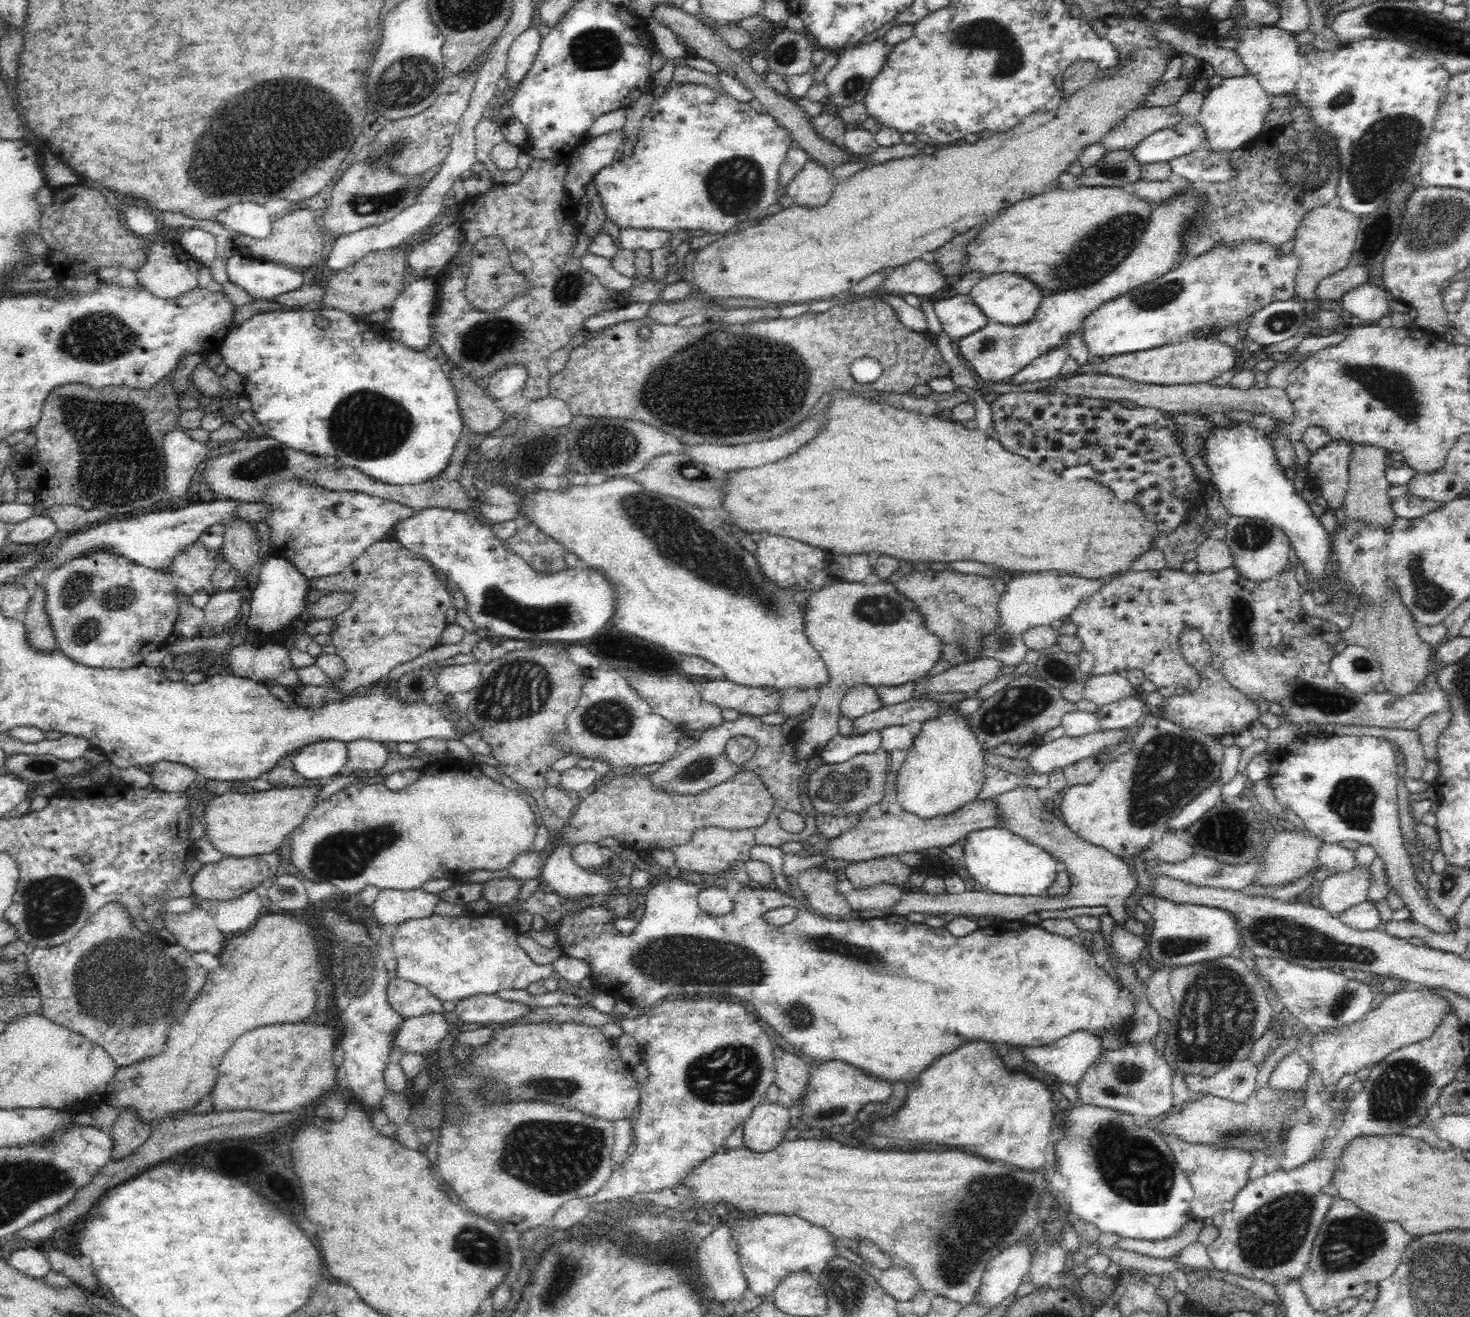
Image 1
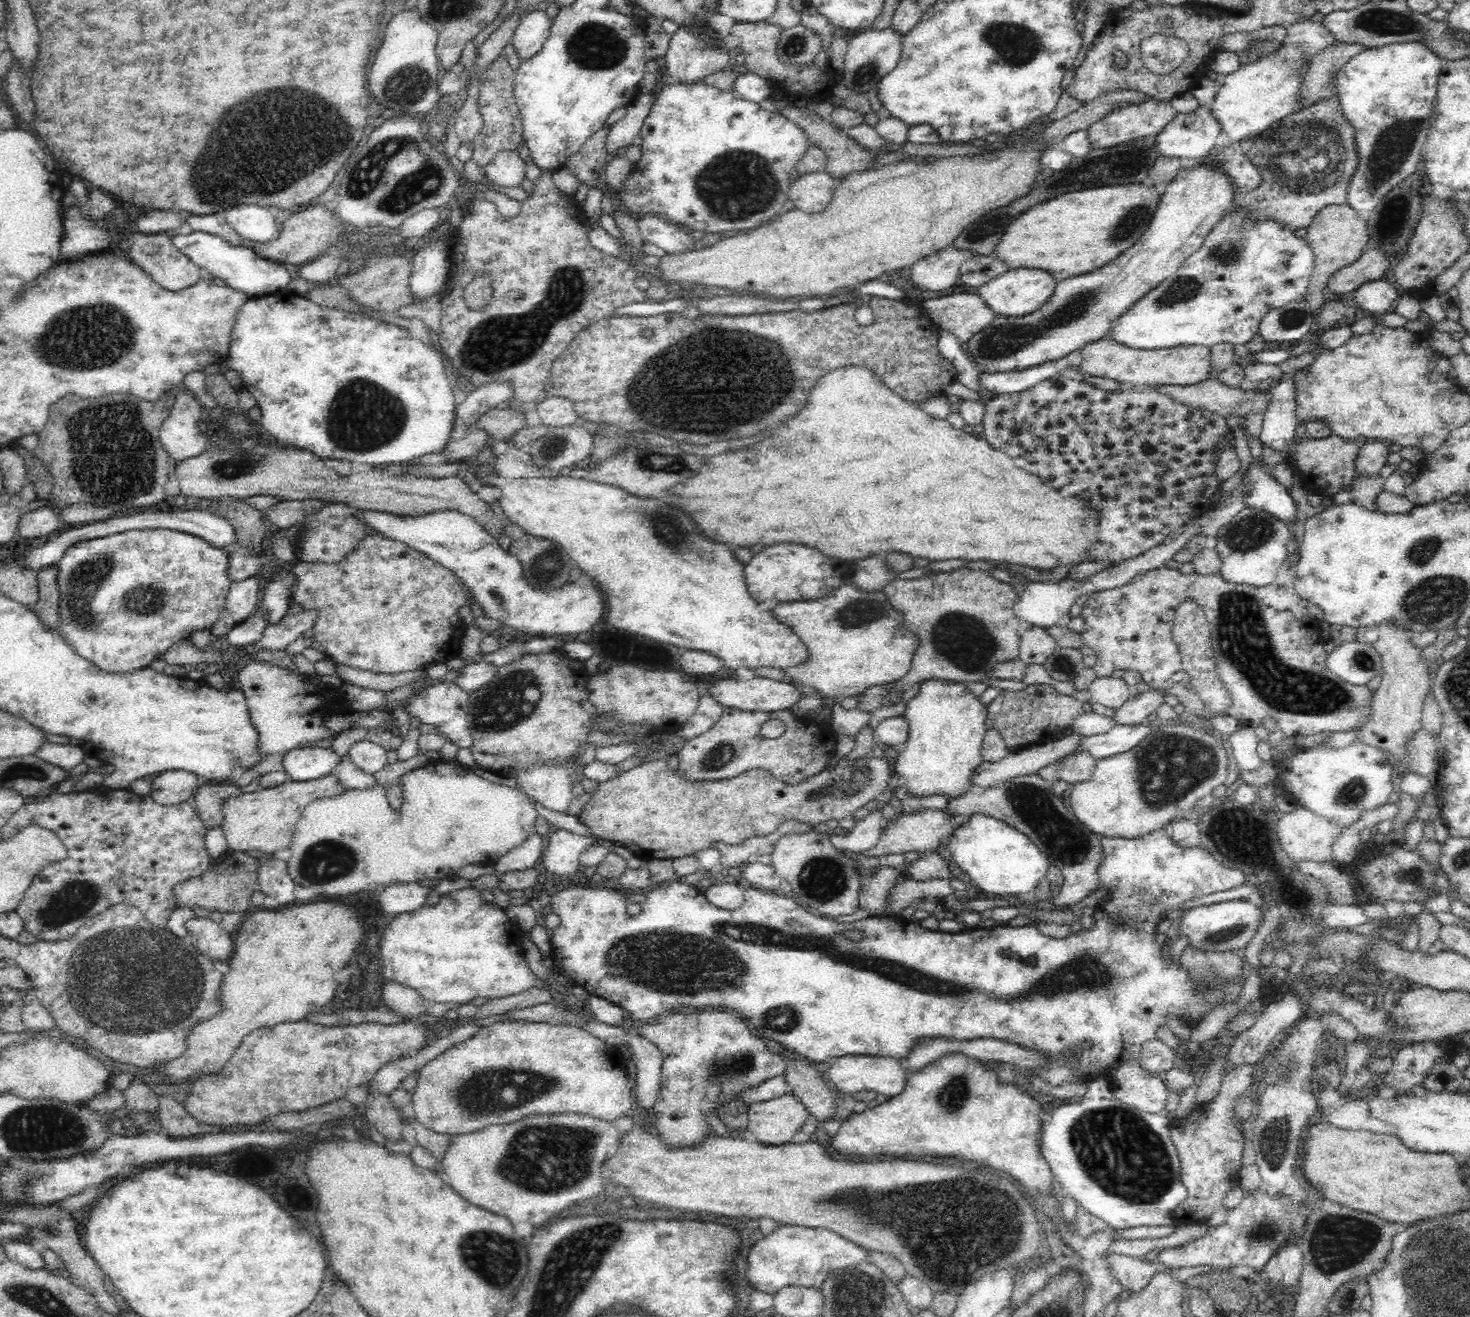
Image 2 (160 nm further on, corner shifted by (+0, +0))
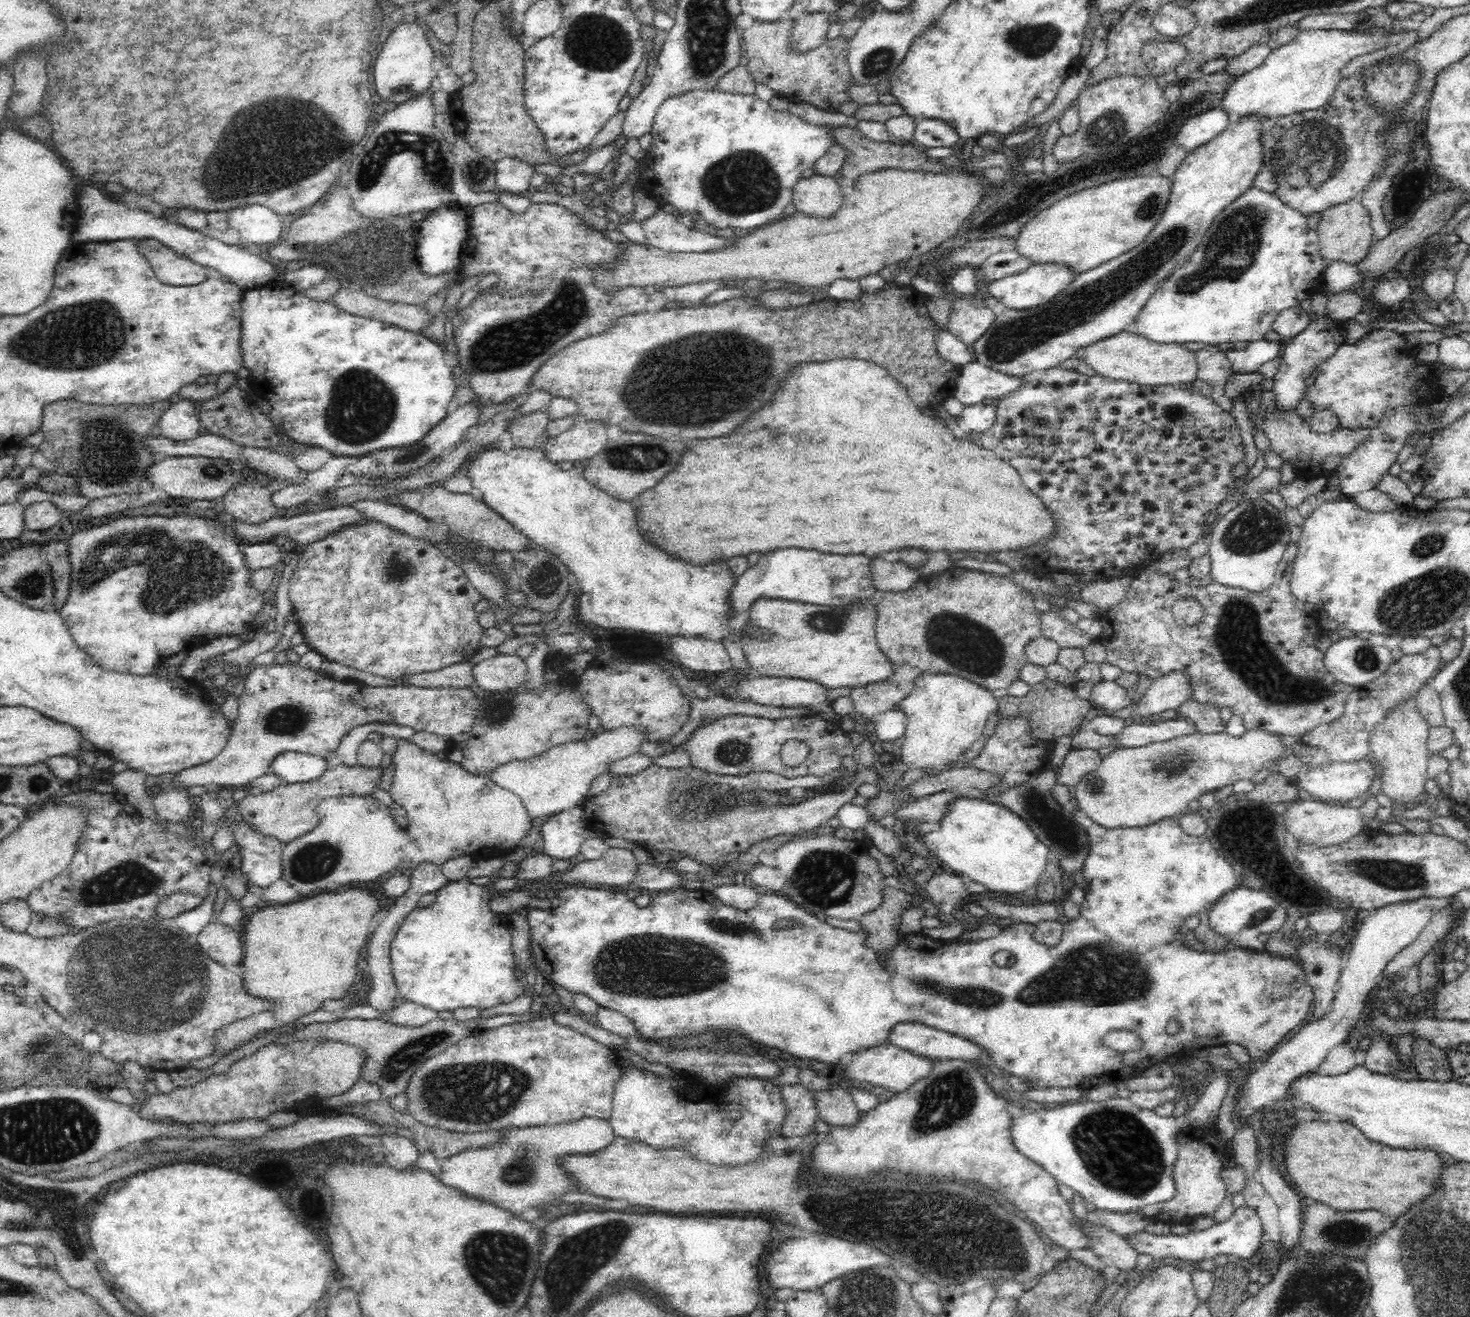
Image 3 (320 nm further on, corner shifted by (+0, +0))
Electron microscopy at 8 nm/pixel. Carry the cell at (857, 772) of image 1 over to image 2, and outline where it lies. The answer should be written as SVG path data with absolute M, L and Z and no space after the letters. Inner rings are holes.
M862 758L848 761L837 759L818 774L809 776L796 786L778 782L768 771L752 769L726 780L712 782L686 782L676 770L668 768L667 760L647 761L606 782L600 783L596 792L583 806L579 820L590 830L592 836L616 842L630 850L642 862L653 858L674 859L694 854L709 847L711 842L738 844L751 836L770 834L786 817L811 825L852 817L853 812L863 808L870 800L887 790L891 770L886 758Z

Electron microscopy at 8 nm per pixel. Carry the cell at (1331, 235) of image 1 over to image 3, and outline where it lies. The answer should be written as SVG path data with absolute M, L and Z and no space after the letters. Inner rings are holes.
M1351 199L1345 204L1328 208L1321 215L1315 231L1317 232L1319 255L1323 260L1323 271L1326 271L1334 262L1344 264L1360 262L1367 255L1374 234L1370 215L1362 207L1360 200Z

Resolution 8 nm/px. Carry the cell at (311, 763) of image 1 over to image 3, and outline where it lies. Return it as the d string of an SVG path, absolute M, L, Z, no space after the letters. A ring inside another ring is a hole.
M291 751L276 756L270 771L284 778L288 783L296 784L312 782L320 778L329 767L330 764L324 756Z

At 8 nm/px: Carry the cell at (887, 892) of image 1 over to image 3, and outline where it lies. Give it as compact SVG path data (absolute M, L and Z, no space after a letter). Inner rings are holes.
M934 874L924 884L924 892L932 898L932 902L940 910L950 912L950 908L966 896L968 892L965 886L966 880L958 874Z

